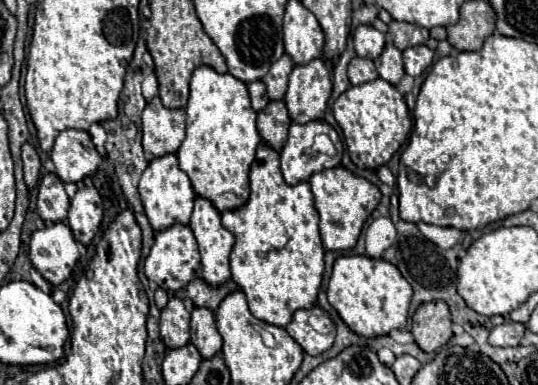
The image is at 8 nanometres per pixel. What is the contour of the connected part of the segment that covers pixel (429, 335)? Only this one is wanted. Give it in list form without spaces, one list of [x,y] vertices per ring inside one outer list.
[[[431,301],[423,303],[415,315],[413,315],[413,327],[411,333],[415,337],[415,343],[425,351],[433,353],[435,349],[443,347],[453,331],[451,331],[451,313],[445,301]]]

